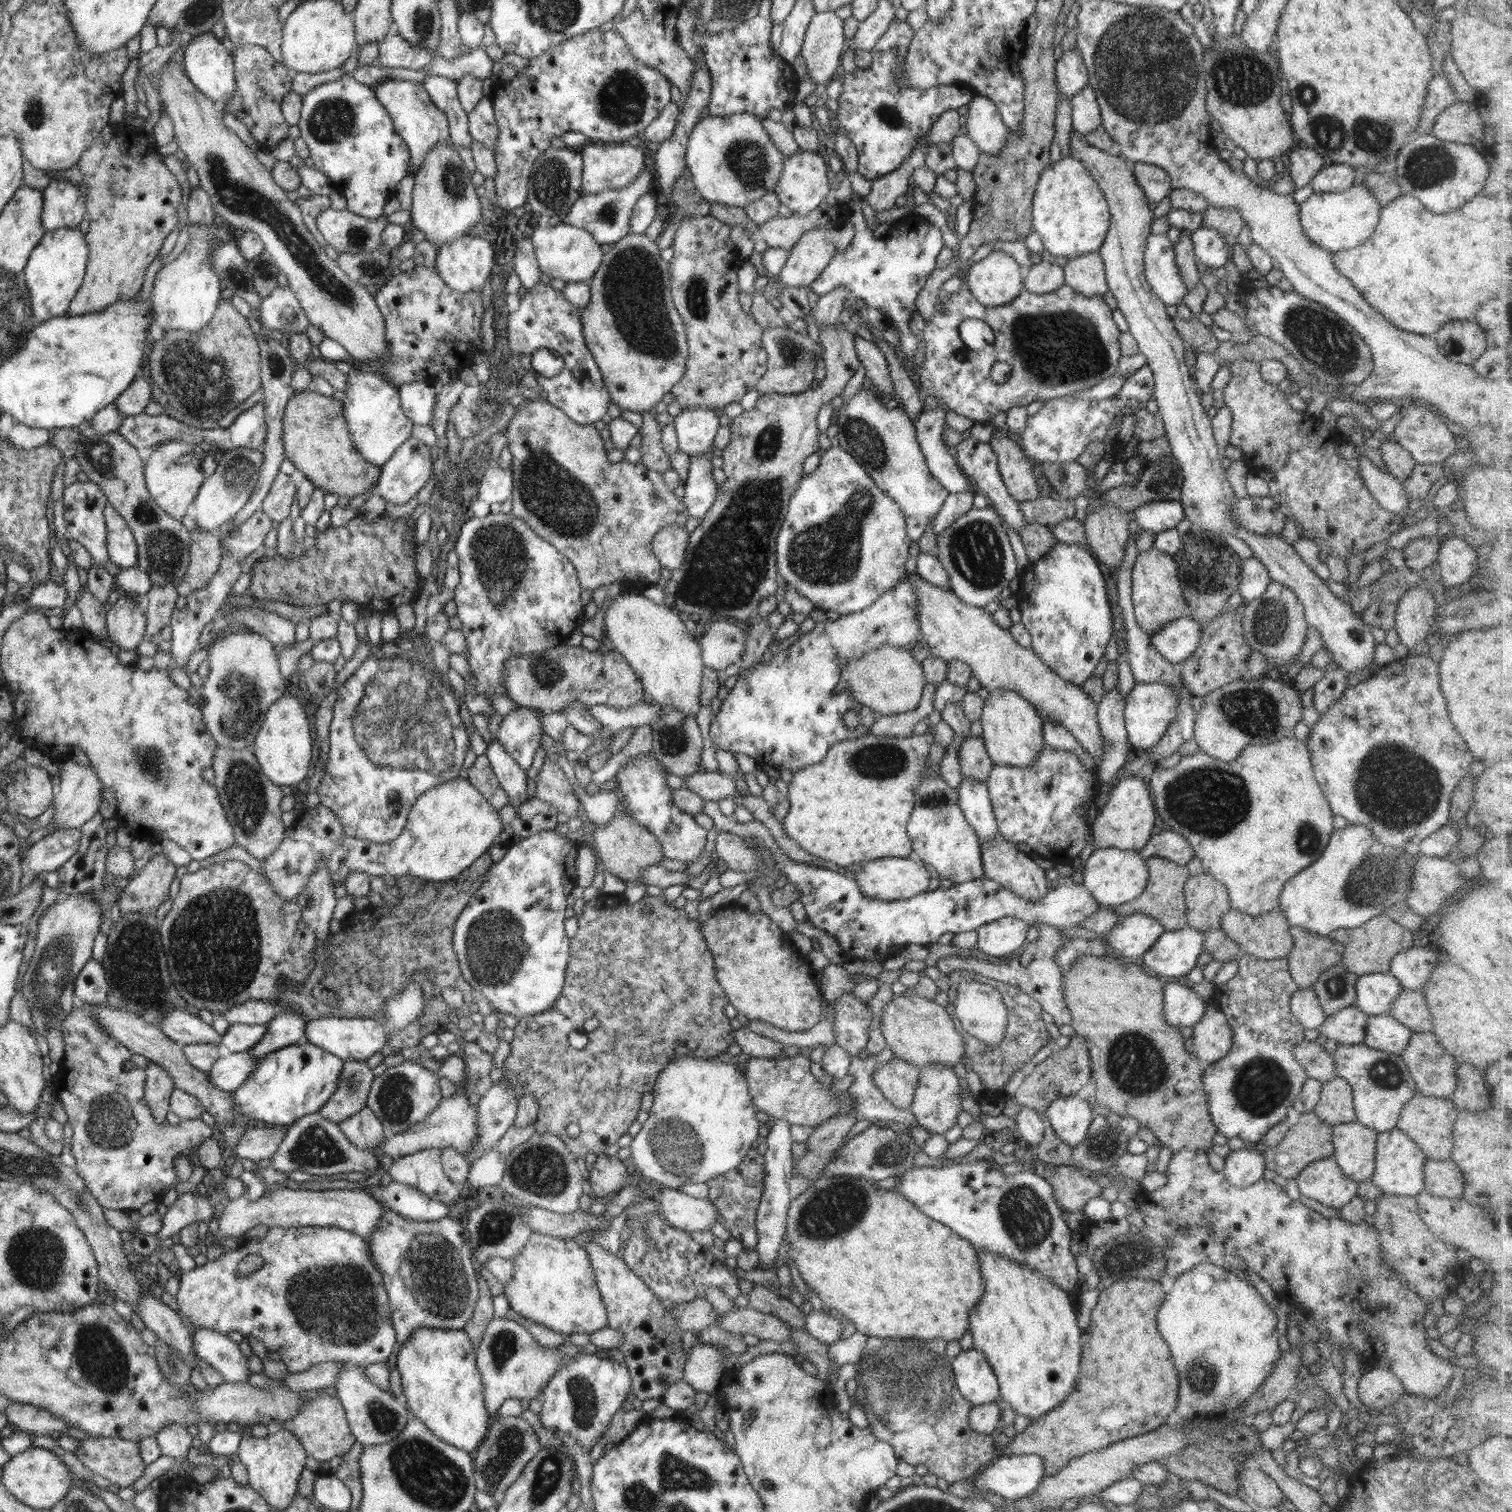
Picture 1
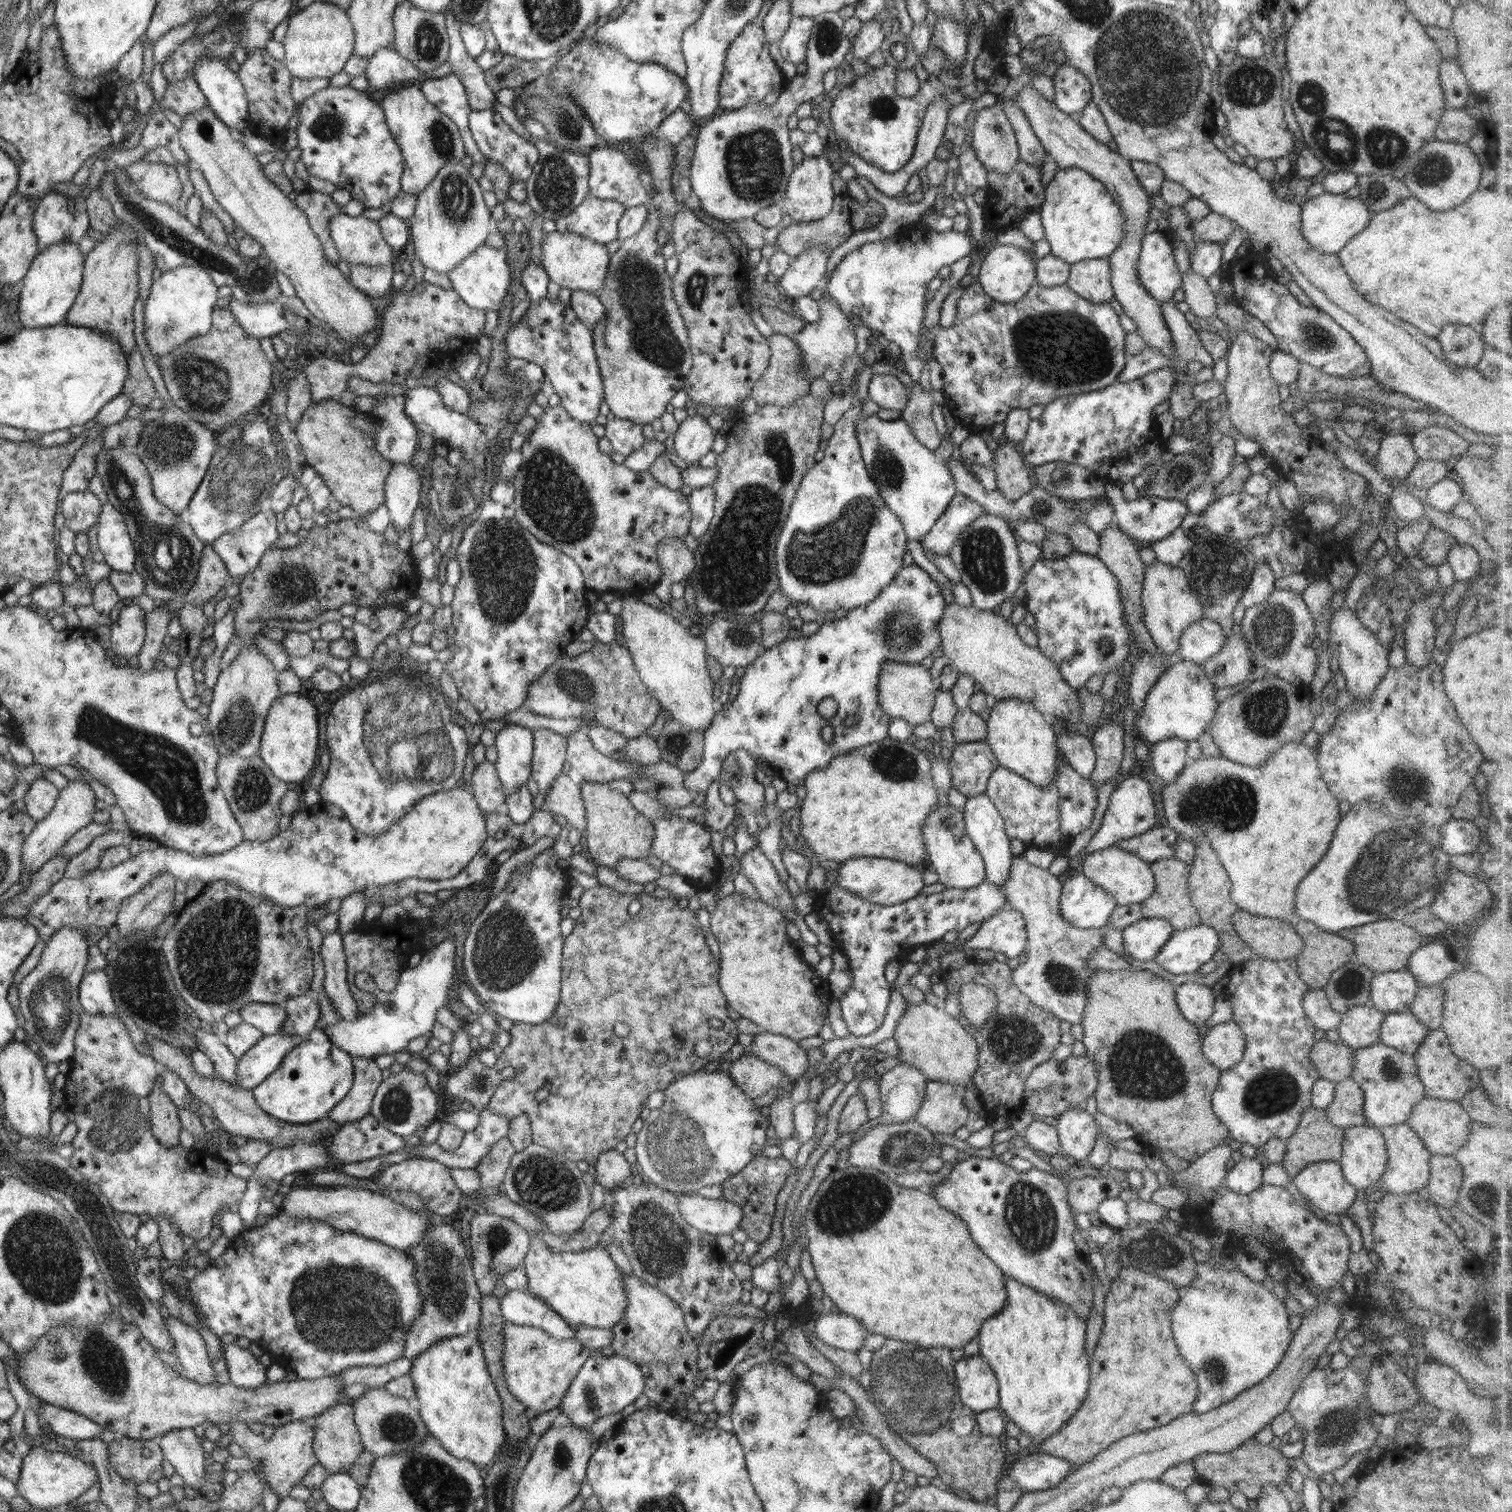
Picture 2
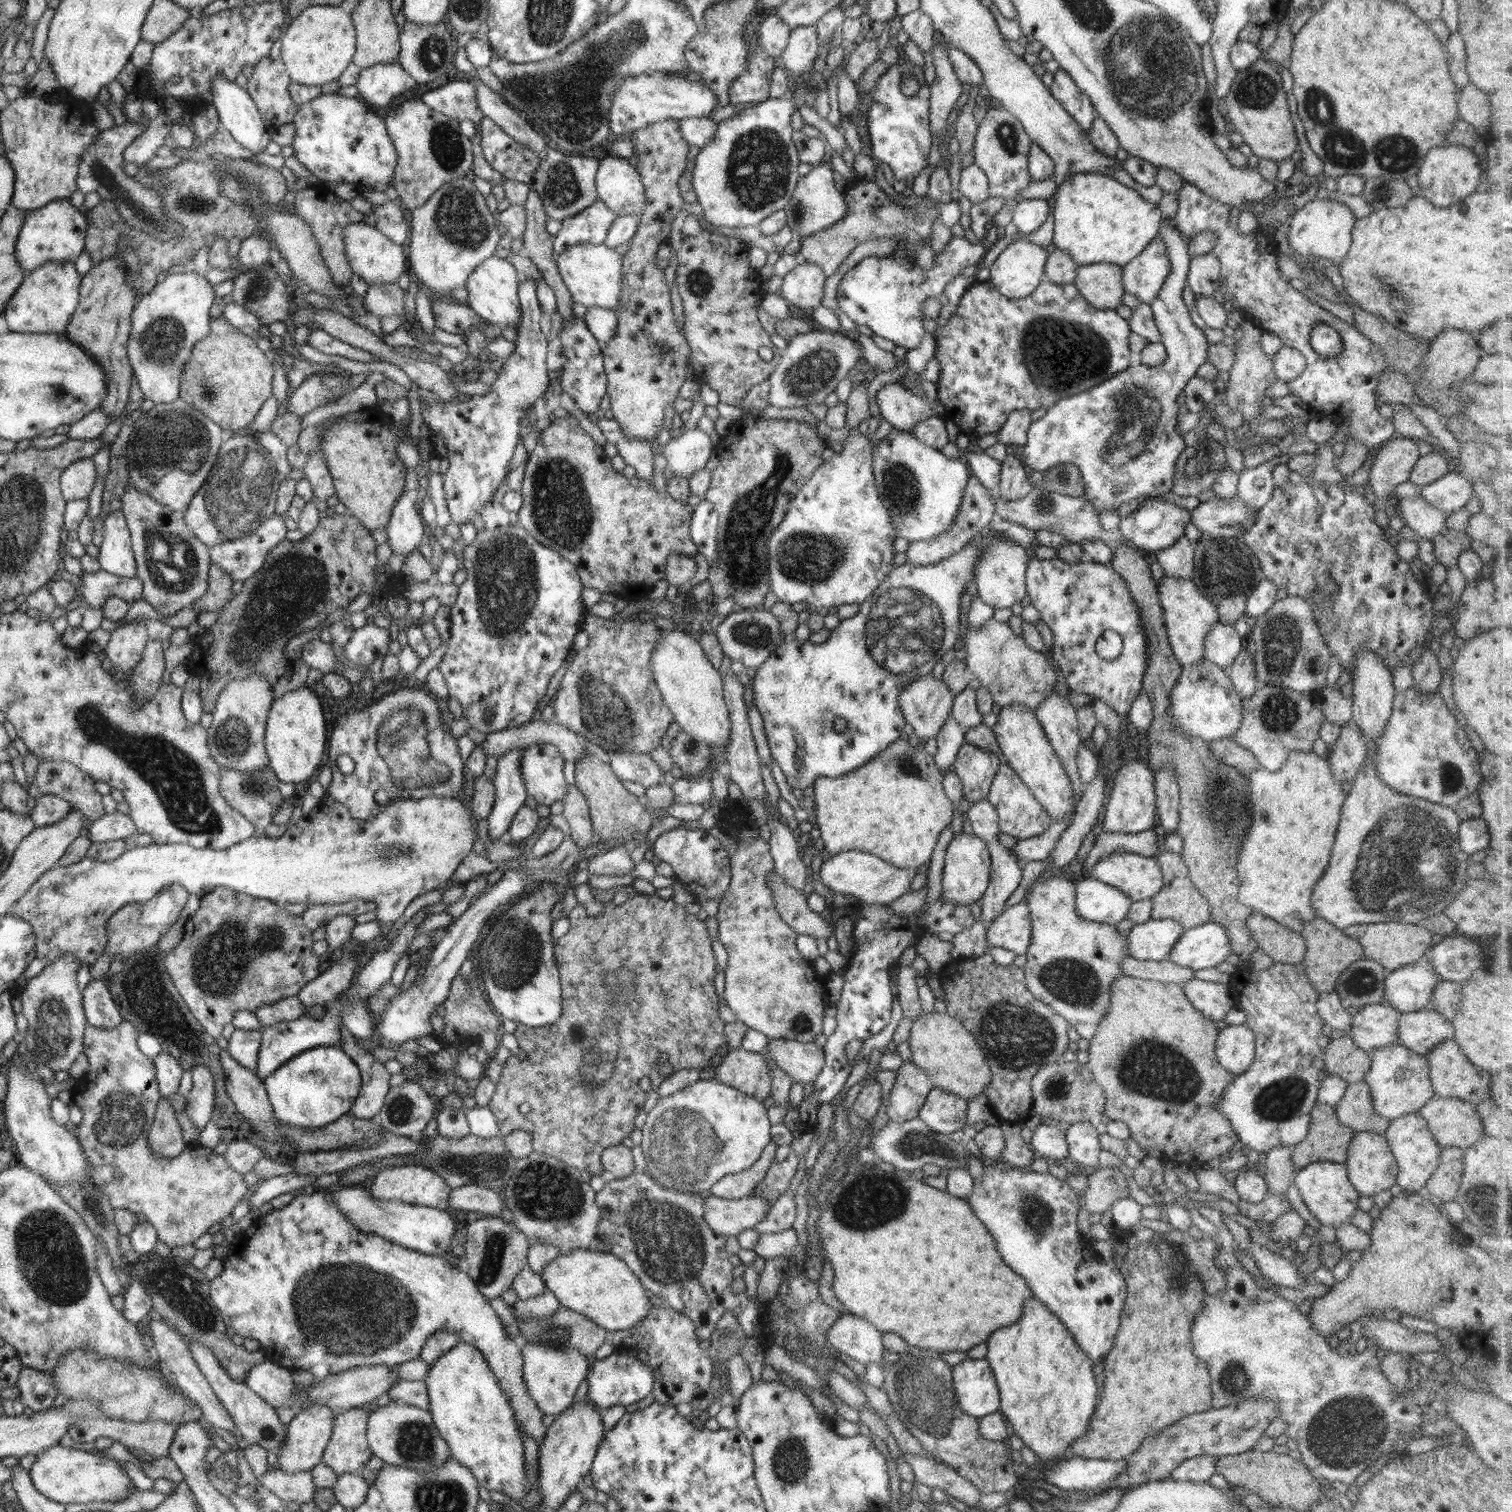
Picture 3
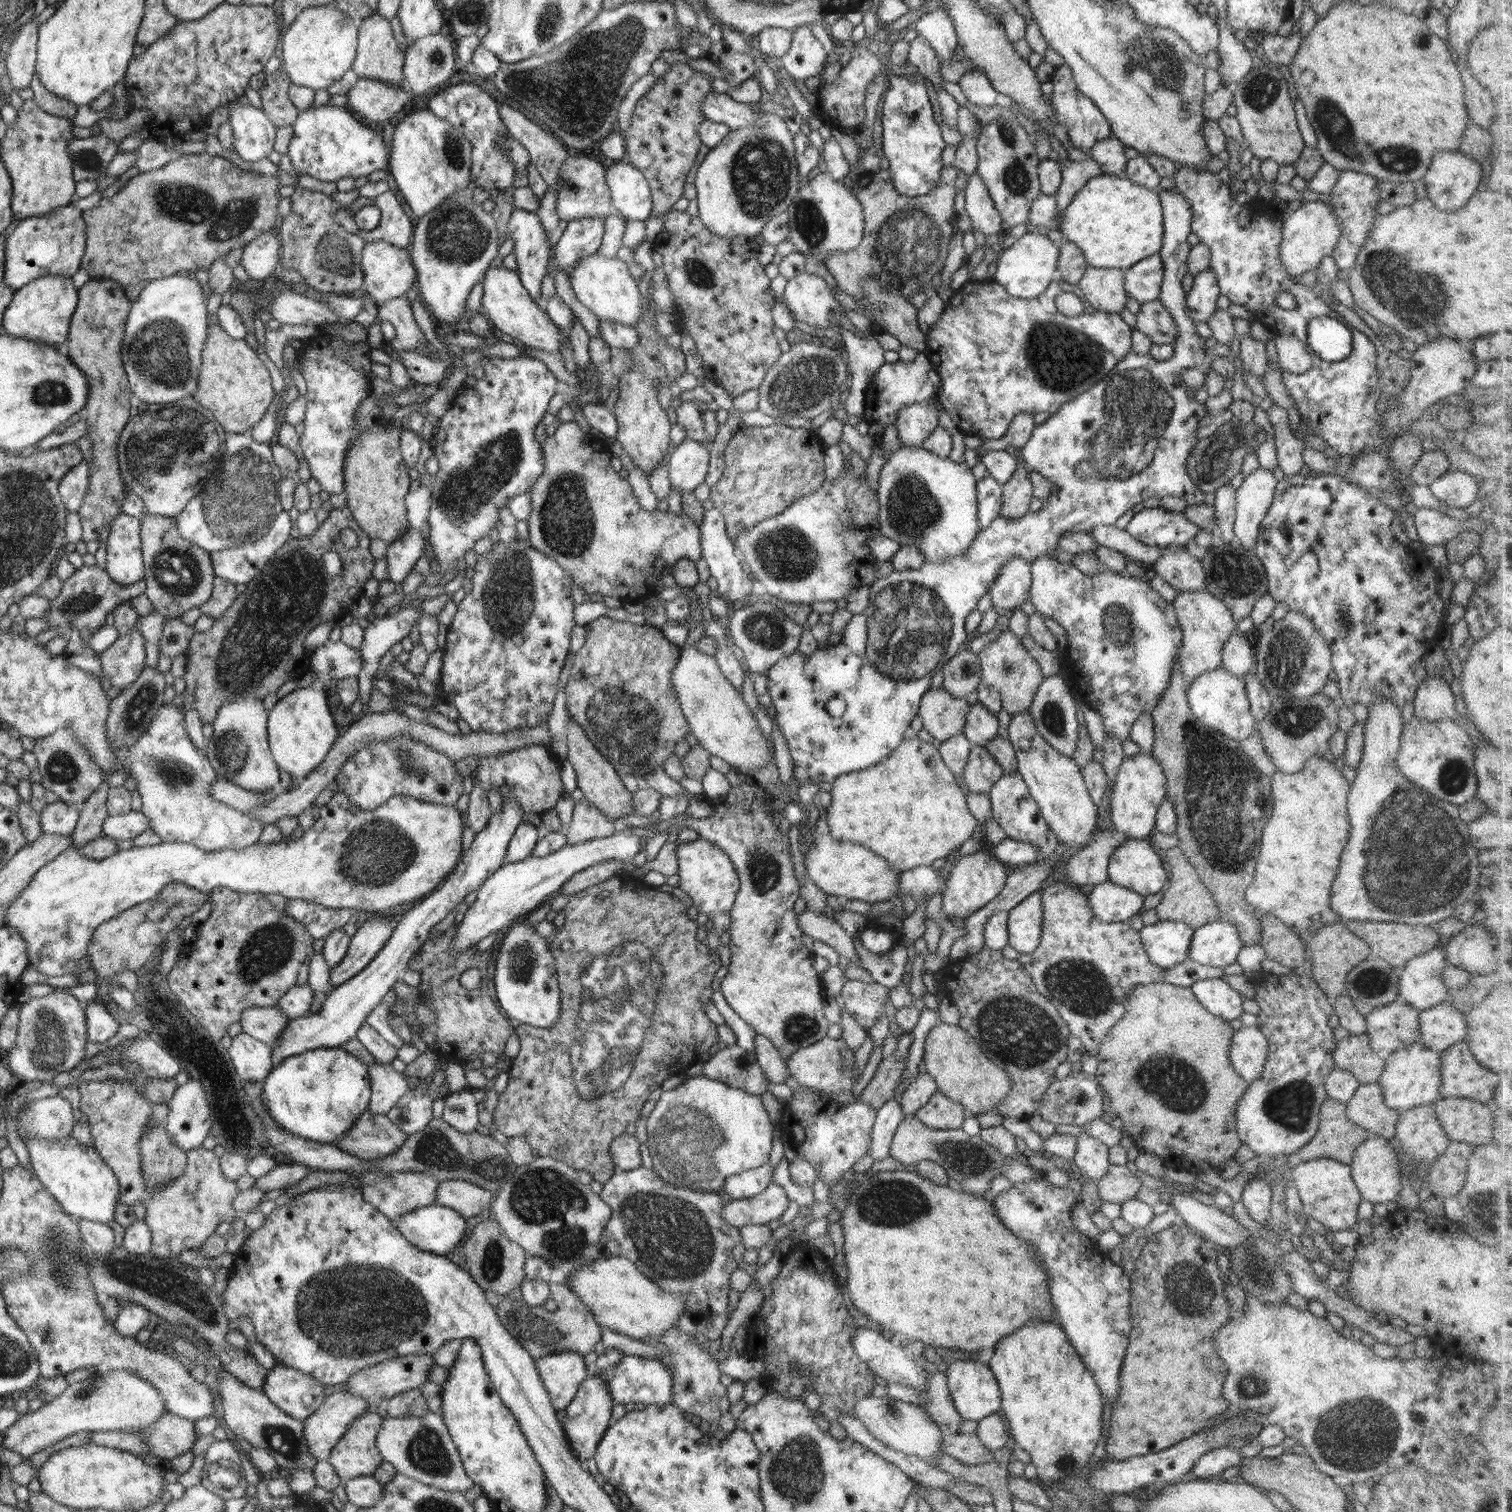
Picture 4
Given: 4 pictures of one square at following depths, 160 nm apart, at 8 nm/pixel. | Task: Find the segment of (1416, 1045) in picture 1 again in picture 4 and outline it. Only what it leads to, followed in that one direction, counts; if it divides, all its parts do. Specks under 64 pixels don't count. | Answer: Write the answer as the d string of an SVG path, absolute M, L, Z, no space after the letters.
M1466 1041L1456 1042L1440 1055L1441 1098L1469 1098L1491 1105L1494 1089L1502 1076L1482 1066L1470 1052Z

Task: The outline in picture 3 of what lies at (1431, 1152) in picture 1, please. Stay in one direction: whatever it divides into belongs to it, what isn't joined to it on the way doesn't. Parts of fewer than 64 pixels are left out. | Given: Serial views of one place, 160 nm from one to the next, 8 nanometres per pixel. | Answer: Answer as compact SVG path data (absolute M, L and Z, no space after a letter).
M1437 1096L1430 1099L1418 1113L1425 1118L1427 1129L1440 1146L1465 1149L1486 1134L1477 1111L1477 1105L1468 1101L1456 1097Z

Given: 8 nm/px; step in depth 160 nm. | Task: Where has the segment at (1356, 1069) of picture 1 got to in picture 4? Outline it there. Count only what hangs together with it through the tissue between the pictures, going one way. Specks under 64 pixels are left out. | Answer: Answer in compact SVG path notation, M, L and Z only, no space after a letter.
M1418 1043L1410 1044L1406 1048L1385 1055L1384 1072L1377 1080L1384 1095L1385 1105L1401 1112L1415 1106L1433 1104L1438 1098L1441 1098L1440 1061L1438 1052L1422 1047Z

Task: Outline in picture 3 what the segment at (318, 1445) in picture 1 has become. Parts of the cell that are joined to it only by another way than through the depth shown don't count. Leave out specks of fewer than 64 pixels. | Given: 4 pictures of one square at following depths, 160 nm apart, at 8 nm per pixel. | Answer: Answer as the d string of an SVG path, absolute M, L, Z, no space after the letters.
M360 1407L338 1411L333 1418L332 1434L321 1459L337 1475L355 1473L373 1457L366 1436L368 1415Z

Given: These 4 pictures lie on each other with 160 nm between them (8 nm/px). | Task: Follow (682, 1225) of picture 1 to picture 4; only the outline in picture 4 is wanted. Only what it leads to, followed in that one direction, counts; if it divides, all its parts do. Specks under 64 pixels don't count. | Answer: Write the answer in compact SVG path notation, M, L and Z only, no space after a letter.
M770 1183L760 1194L742 1200L730 1199L721 1210L721 1217L730 1226L740 1228L748 1224L767 1224L780 1219L790 1206L784 1188Z

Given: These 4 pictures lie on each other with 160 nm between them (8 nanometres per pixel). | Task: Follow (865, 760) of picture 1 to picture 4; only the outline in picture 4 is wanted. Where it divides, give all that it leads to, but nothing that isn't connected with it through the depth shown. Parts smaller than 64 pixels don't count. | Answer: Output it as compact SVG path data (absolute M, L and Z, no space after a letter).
M918 737L902 739L888 755L865 770L847 773L834 780L830 807L822 814L830 828L832 839L849 841L880 855L898 873L917 866L931 866L934 860L946 858L951 850L959 848L972 837L978 823L970 813L966 790L942 761L939 750L932 743Z

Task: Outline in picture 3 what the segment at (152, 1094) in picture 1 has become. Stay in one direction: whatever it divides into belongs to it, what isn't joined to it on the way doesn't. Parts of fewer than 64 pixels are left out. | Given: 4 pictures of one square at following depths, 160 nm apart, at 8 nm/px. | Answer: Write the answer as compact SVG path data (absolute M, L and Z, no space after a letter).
M161 1097L158 1101L147 1141L153 1155L167 1159L180 1155L187 1145L182 1139L175 1110L170 1106L167 1097Z

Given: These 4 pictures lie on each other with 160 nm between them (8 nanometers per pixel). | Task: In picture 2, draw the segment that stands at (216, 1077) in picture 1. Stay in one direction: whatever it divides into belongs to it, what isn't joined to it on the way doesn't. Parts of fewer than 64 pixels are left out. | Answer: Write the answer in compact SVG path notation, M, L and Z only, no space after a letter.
M278 1032L272 1036L264 1035L262 1038L260 1038L260 1041L258 1041L255 1046L252 1046L252 1048L250 1048L246 1054L243 1054L239 1059L237 1059L237 1075L235 1082L237 1082L239 1087L253 1089L255 1086L258 1086L265 1078L268 1078L268 1075L272 1074L272 1072L276 1070L277 1066L280 1066L280 1063L282 1062L285 1054L288 1054L288 1052L290 1052L294 1046L298 1046L298 1044L300 1044L302 1041L308 1039L310 1038L302 1039L301 1036L288 1036L287 1034L282 1034L281 1032Z

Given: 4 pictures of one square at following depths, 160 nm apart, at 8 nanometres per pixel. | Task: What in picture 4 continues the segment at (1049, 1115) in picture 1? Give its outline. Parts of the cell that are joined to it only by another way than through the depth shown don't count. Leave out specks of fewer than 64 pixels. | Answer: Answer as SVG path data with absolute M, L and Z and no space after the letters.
M1086 1132L1077 1137L1076 1152L1072 1160L1084 1174L1084 1179L1099 1181L1106 1174L1109 1164L1108 1147Z

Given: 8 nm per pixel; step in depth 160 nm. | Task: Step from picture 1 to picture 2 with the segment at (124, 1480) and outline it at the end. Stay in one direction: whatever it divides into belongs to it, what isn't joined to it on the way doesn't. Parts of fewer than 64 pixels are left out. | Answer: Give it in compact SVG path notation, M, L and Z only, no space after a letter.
M119 1436L107 1444L108 1460L122 1477L140 1484L156 1483L162 1474L163 1452L157 1439L134 1440Z

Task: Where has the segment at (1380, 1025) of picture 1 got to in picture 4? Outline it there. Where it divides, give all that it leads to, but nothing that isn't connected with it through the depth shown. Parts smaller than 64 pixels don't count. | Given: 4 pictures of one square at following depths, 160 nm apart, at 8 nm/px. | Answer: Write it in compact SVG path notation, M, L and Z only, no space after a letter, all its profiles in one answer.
M1444 1001L1435 1007L1419 1011L1418 1038L1422 1047L1443 1053L1452 1044L1465 1040L1465 1013Z

